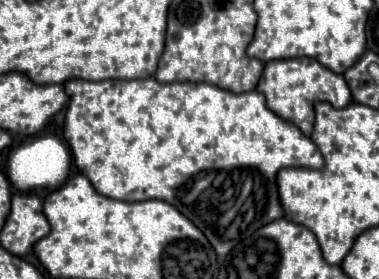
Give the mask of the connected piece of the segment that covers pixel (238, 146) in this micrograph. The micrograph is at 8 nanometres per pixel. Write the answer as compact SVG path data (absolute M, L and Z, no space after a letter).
M152 76L144 80L104 82L68 80L62 88L68 96L64 140L72 148L74 164L92 180L96 192L116 200L138 202L158 198L174 208L192 208L180 212L208 236L208 242L216 248L220 258L244 236L284 216L276 188L278 170L324 166L318 146L294 124L270 112L264 96L256 90L234 94L208 82L160 84Z

